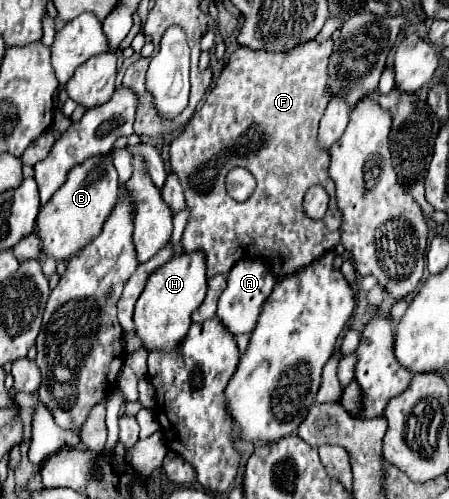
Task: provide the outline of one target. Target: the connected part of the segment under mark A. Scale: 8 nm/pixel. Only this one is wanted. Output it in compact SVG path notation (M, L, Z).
M244 258L236 262L236 266L232 266L232 270L228 272L228 286L218 300L218 314L216 314L222 320L222 324L228 328L228 332L242 334L254 330L256 320L260 316L260 308L264 300L270 296L274 282L276 276L272 274L272 268L268 266L268 262L260 258L248 258L248 260Z

